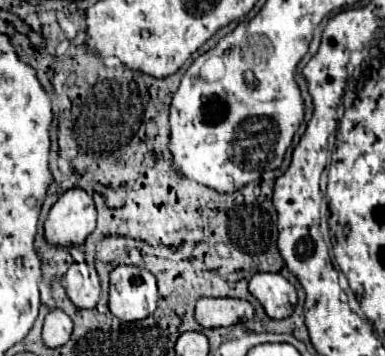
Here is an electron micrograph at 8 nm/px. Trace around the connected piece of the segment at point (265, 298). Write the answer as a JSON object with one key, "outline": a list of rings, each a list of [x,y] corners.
{"outline":[[[258,272],[252,276],[248,290],[274,320],[288,318],[294,312],[296,288],[280,274]]]}

